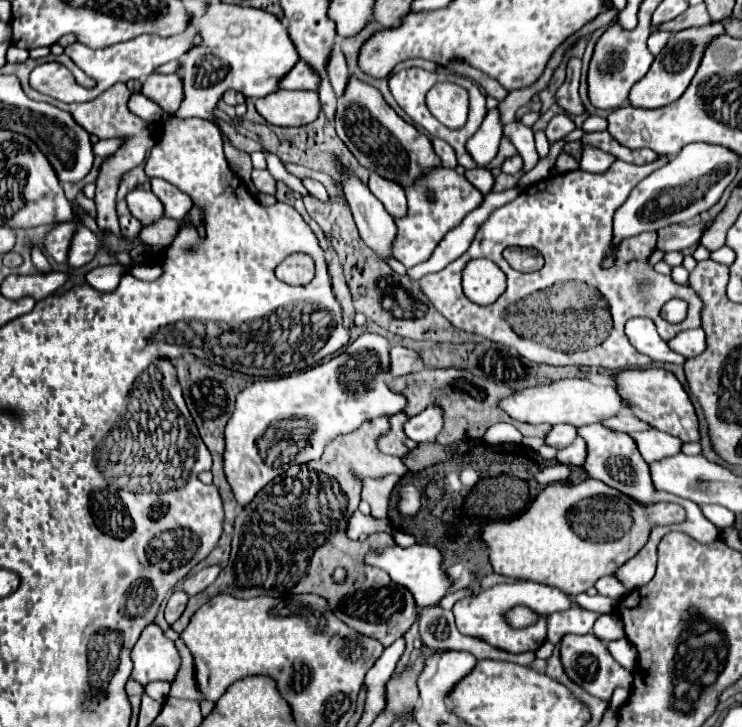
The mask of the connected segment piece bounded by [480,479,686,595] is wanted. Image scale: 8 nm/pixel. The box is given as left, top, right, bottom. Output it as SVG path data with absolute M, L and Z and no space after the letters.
M586 479L578 485L562 485L554 483L548 485L528 507L526 513L522 513L516 519L510 521L494 521L486 523L480 529L480 539L488 547L490 565L494 573L514 579L528 579L544 585L558 587L566 595L580 595L588 587L596 583L602 575L612 575L624 561L634 557L638 549L648 541L648 531L652 525L670 525L684 521L686 513L680 505L674 503L656 503L650 509L644 509L642 505L630 501L630 497L622 495L620 491L604 485L596 479Z

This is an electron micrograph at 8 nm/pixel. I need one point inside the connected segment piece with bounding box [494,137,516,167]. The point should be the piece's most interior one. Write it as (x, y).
(507, 149)

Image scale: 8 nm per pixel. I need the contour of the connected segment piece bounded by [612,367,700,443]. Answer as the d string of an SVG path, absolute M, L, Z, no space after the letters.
M646 367L646 369L624 369L616 371L612 377L616 381L616 389L624 401L628 401L628 409L632 415L636 415L640 421L648 423L650 427L670 433L674 437L680 437L682 441L698 441L698 419L694 413L694 407L680 385L680 381L674 377L674 373L660 369L660 367Z

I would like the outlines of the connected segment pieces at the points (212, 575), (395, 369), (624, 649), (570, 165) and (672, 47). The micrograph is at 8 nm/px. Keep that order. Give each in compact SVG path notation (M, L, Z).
M218 565L202 569L202 571L198 571L198 573L190 575L190 577L186 577L186 579L182 581L182 591L188 593L188 595L196 595L196 593L204 591L204 589L218 577L218 573L220 573L220 567L218 567Z
M392 347L390 349L390 375L396 377L396 375L406 375L414 369L414 363L418 361L418 353L406 349L406 347Z
M616 639L616 641L610 641L608 643L608 651L612 653L612 657L628 671L634 671L636 669L636 659L638 659L638 653L634 649L634 645L628 641L628 639Z
M560 153L558 159L556 159L556 169L558 169L558 173L574 171L574 169L578 169L578 163L574 161L572 155L568 155L568 153Z
M712 23L708 27L690 27L690 29L674 33L670 37L670 41L666 43L666 47L660 51L660 55L654 59L646 77L640 79L630 89L630 95L628 95L630 105L642 107L642 109L658 109L658 107L666 107L666 105L674 103L676 99L680 99L680 95L686 91L686 87L690 85L690 81L698 69L698 63L702 59L708 39L716 37L720 33L724 33L722 23Z

